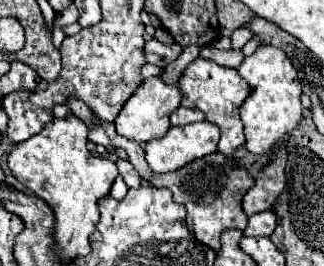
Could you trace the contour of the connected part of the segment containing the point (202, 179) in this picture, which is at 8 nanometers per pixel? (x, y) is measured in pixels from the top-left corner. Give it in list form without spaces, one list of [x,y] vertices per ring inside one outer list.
[[[97,120],[97,122],[99,122],[97,128],[89,130],[89,140],[95,144],[111,146],[111,148],[123,148],[129,154],[133,168],[139,172],[139,176],[143,180],[149,180],[157,188],[169,188],[173,194],[173,200],[187,208],[187,226],[199,242],[207,244],[213,250],[219,250],[221,248],[219,238],[221,238],[223,230],[227,230],[227,228],[243,230],[247,226],[249,218],[243,212],[241,200],[243,200],[245,192],[255,184],[255,178],[247,172],[247,168],[243,164],[233,166],[225,154],[213,152],[209,156],[203,156],[195,162],[185,164],[183,168],[179,168],[175,172],[155,174],[153,170],[149,170],[149,166],[145,162],[143,146],[139,146],[137,142],[133,142],[125,136],[117,136],[117,130],[111,122],[103,122],[103,120]]]

